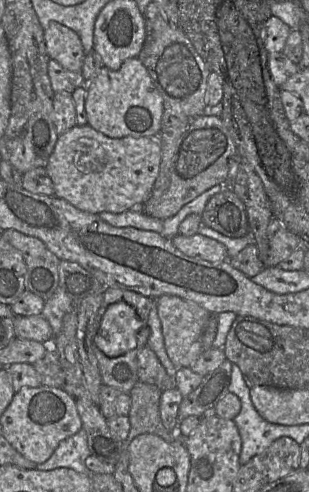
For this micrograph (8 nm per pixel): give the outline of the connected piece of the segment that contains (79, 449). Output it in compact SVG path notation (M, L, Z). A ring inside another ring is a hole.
M82 428L76 434L61 441L51 457L44 463L37 464L36 469L51 471L68 468L79 474L89 473L85 460L90 456L86 431Z

